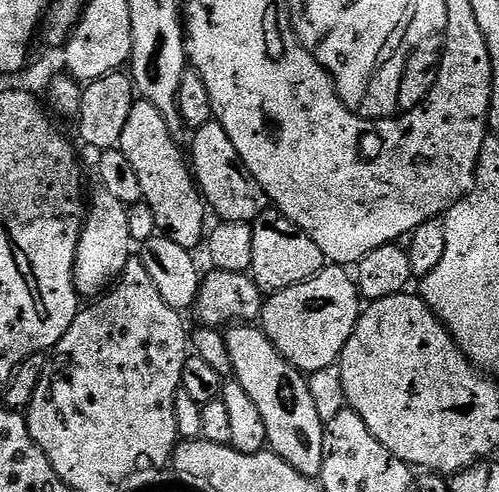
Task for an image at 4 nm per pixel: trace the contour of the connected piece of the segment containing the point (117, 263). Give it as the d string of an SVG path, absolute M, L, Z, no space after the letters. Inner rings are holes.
M103 189L91 196L82 235L79 237L75 261L75 289L82 299L103 296L119 280L134 247L129 229L128 208L120 199ZM88 297L88 298L87 298Z

